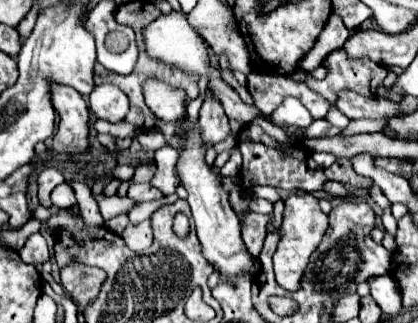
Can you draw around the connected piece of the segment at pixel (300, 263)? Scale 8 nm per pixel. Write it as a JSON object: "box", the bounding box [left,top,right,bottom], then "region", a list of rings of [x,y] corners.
{"box":[274,191,328,291],"region":[[[292,191],[286,199],[286,209],[284,209],[284,221],[280,227],[280,243],[274,253],[274,273],[276,273],[276,283],[288,291],[298,291],[302,283],[304,269],[310,261],[310,255],[316,251],[320,245],[324,233],[328,229],[328,215],[320,209],[318,197],[314,193],[306,191]]]}

